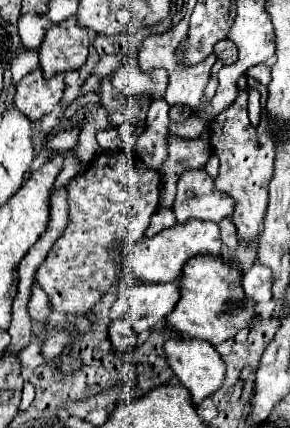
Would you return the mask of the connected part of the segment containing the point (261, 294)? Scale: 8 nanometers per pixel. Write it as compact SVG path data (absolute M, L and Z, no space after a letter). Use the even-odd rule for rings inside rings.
M258 261L248 269L248 273L242 277L242 287L246 291L246 297L250 297L256 303L270 301L272 299L272 271Z

